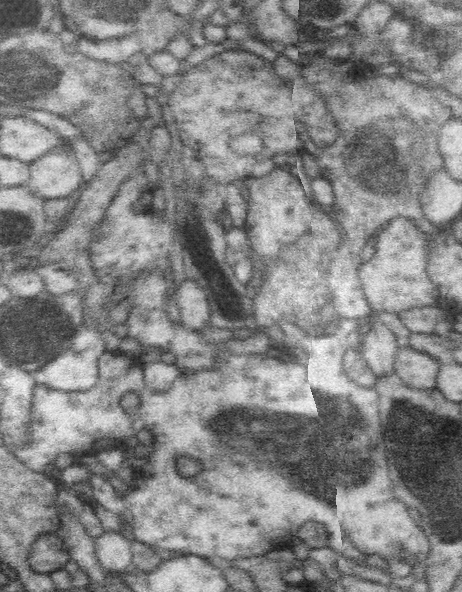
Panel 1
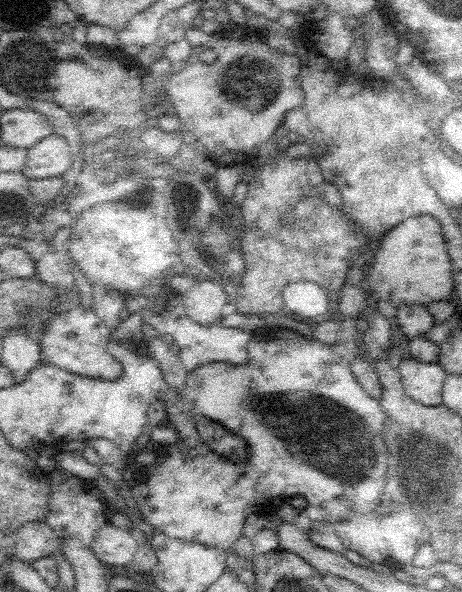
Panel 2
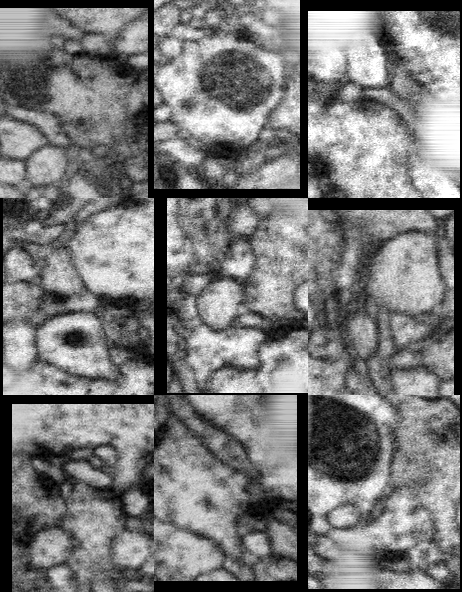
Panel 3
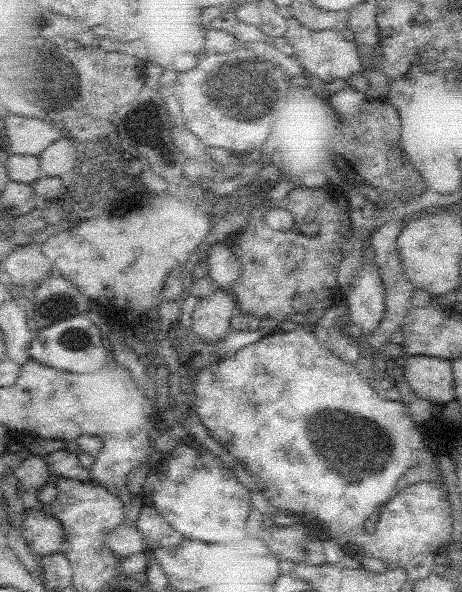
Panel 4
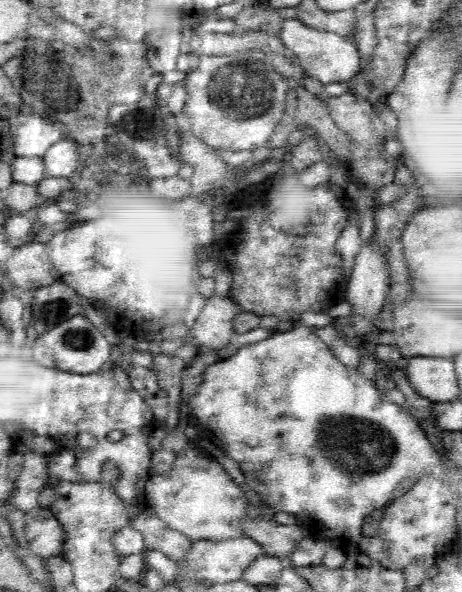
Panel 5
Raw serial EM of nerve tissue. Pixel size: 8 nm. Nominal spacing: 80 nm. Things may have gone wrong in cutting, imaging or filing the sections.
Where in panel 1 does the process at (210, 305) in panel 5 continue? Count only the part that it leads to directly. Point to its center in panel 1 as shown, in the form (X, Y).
(192, 300)

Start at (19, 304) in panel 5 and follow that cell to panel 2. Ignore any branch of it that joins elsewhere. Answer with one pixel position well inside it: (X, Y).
(20, 353)

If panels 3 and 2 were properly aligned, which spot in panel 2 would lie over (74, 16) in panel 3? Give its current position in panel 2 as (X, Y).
(84, 9)

